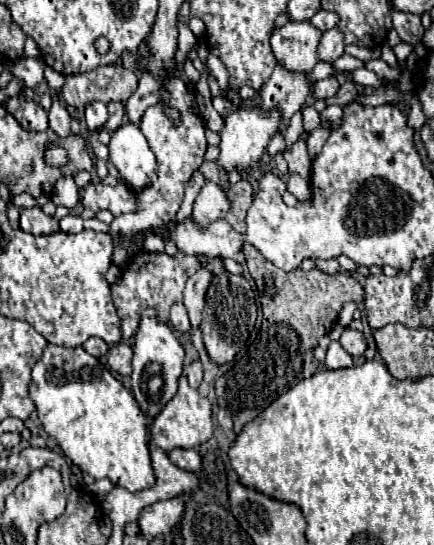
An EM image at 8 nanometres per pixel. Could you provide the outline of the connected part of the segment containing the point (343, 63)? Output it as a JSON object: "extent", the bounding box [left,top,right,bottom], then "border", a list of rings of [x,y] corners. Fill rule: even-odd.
{"extent":[334,55,364,71],"border":[[[342,55],[342,57],[334,63],[334,67],[340,69],[340,71],[354,71],[354,69],[358,69],[358,67],[364,67],[364,61],[354,59],[352,55]]]}

